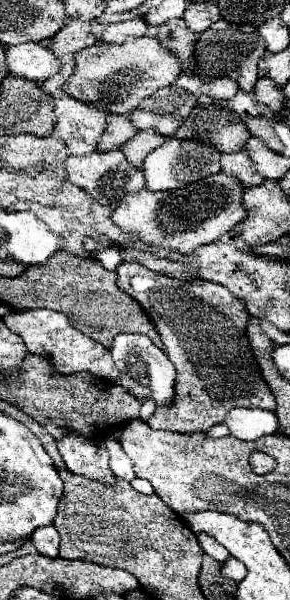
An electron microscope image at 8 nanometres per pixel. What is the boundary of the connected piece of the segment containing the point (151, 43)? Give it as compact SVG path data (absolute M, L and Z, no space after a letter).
M158 37L128 39L124 43L96 43L76 53L76 71L66 81L64 91L70 97L90 103L102 111L130 115L142 99L150 97L162 87L168 87L182 73L182 65Z

